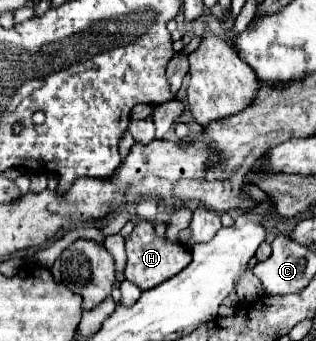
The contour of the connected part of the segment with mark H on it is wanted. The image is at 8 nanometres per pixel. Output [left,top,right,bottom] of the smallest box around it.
[125,220,191,292]

